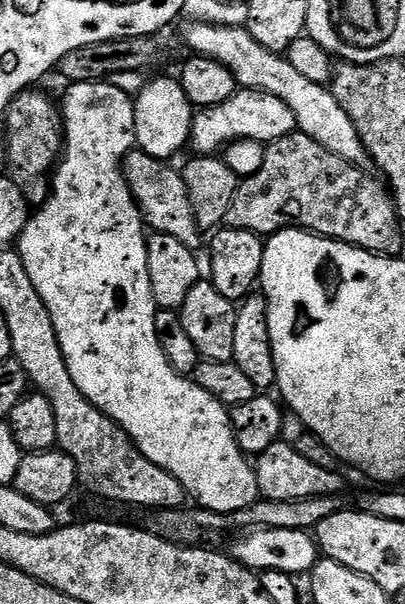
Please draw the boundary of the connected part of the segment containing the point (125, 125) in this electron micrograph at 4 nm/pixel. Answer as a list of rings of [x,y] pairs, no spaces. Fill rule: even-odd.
[[[80,82],[70,84],[67,87],[66,97],[60,100],[60,111],[62,113],[62,123],[64,125],[64,143],[62,146],[61,157],[53,169],[50,184],[50,197],[46,200],[46,205],[42,209],[35,211],[30,217],[30,221],[24,226],[21,236],[16,241],[16,251],[18,257],[24,262],[24,270],[28,270],[28,278],[32,278],[32,286],[36,286],[36,294],[48,306],[48,314],[52,318],[52,326],[56,326],[56,338],[60,342],[60,350],[64,354],[64,362],[68,366],[68,374],[72,374],[72,382],[80,386],[80,394],[92,402],[108,418],[112,418],[121,428],[130,435],[130,440],[156,466],[168,470],[184,486],[187,497],[191,501],[195,500],[199,509],[207,512],[219,514],[229,514],[232,512],[243,512],[245,508],[250,508],[257,504],[260,499],[254,464],[249,460],[247,453],[240,450],[240,446],[234,437],[234,431],[230,425],[230,414],[226,405],[221,404],[208,390],[195,384],[193,379],[188,376],[176,374],[164,358],[164,350],[160,350],[160,342],[156,338],[156,314],[160,311],[158,303],[152,298],[152,282],[148,278],[148,250],[146,242],[147,233],[144,231],[144,221],[141,212],[138,211],[138,203],[129,190],[122,192],[81,192],[78,183],[86,184],[89,180],[111,180],[114,184],[121,185],[124,180],[124,161],[129,152],[135,151],[134,142],[134,101],[132,96],[122,89],[109,82]]]

